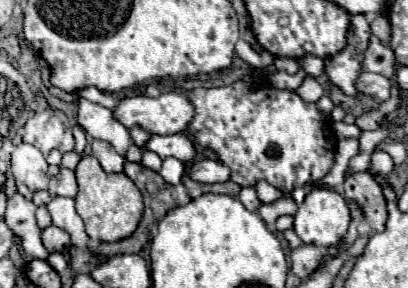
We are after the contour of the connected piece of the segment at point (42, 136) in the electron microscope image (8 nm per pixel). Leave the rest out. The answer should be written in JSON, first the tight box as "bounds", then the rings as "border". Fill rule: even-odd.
{"bounds":[24,108,74,156],"border":[[[48,108],[38,112],[24,126],[24,142],[36,146],[44,156],[48,156],[54,148],[60,152],[72,152],[74,136],[70,120],[60,110]]]}

